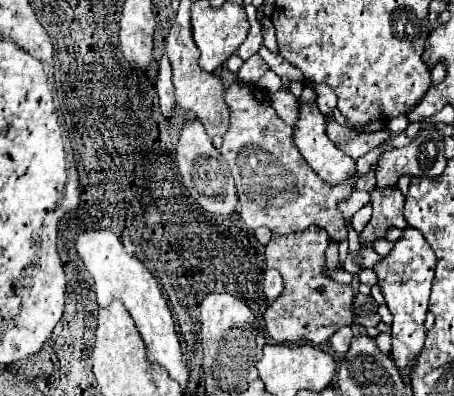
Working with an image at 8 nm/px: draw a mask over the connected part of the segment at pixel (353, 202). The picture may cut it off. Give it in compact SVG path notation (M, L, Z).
M354 190L352 192L352 196L346 200L346 202L340 202L340 210L342 210L342 214L346 216L346 218L352 218L362 206L366 206L366 204L370 204L370 194L368 192L358 192L358 190Z

